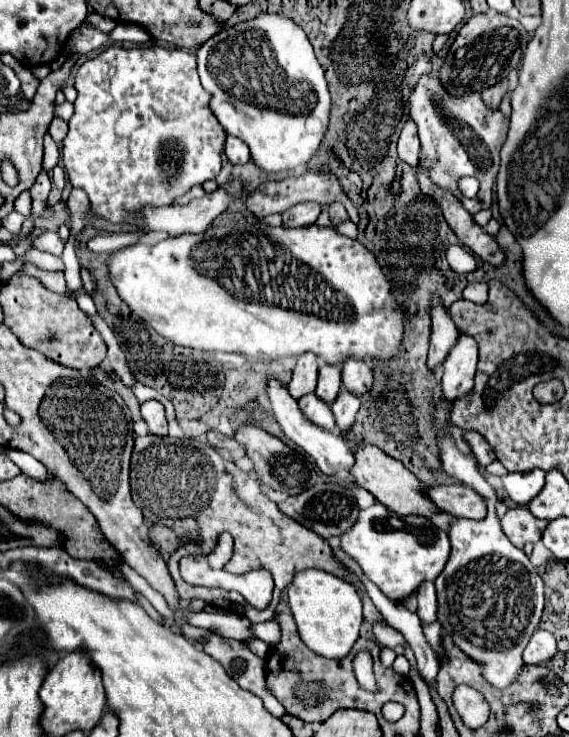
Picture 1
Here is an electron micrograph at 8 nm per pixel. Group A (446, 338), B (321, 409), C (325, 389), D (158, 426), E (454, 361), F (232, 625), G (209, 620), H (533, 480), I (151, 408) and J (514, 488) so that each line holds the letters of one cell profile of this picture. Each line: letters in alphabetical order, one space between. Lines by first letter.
A
B
C
D I
E
F G
H J

